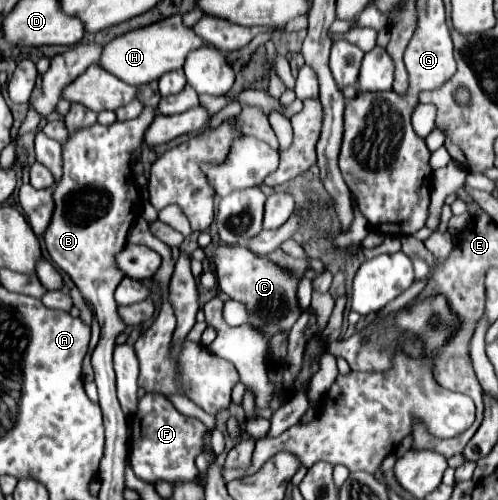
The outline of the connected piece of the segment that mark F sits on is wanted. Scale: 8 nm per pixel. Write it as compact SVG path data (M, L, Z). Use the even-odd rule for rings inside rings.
M146 393L140 399L138 413L132 417L132 445L130 445L130 465L142 481L156 483L158 479L194 481L198 479L198 467L194 463L196 455L202 451L202 435L206 427L192 417L182 415L174 405L160 393Z

